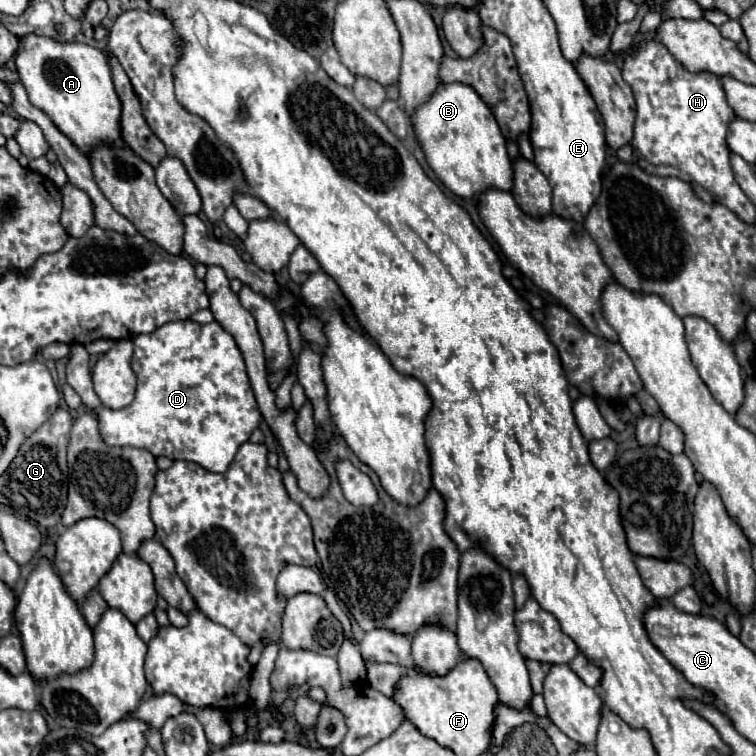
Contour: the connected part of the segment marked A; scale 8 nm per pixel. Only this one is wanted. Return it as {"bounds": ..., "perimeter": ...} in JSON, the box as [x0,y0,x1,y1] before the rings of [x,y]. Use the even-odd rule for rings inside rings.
{"bounds":[14,34,126,152],"perimeter":[[[28,34],[20,38],[20,50],[14,62],[30,102],[82,152],[90,150],[90,146],[98,146],[98,142],[118,142],[118,146],[126,146],[118,130],[122,106],[112,84],[106,52],[80,42],[58,42],[48,36]]]}

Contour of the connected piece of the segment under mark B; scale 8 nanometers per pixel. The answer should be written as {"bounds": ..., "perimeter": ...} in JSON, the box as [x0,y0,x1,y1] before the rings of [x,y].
{"bounds":[410,82,512,202],"perimeter":[[[440,82],[430,100],[410,114],[410,122],[428,166],[456,196],[472,202],[476,192],[488,188],[508,192],[512,188],[512,162],[506,152],[506,140],[492,110],[472,86],[462,82]]]}

